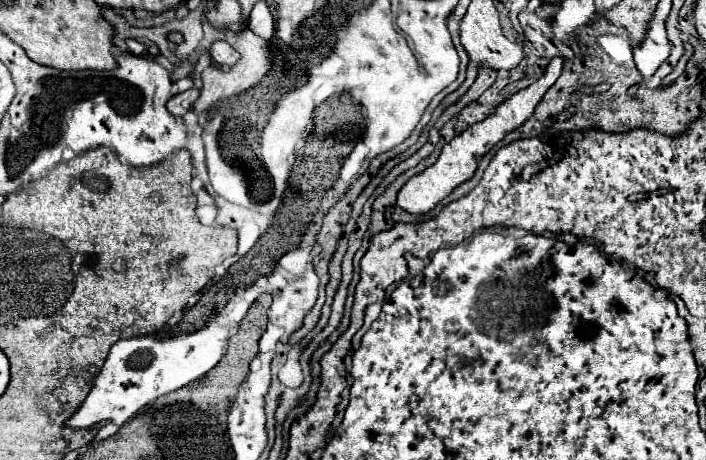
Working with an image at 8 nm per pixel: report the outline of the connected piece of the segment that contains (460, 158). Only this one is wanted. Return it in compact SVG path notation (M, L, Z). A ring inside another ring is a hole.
M556 57L552 59L546 69L544 69L544 75L534 81L530 87L522 89L518 95L510 97L510 101L504 101L502 105L498 105L496 113L492 113L492 117L486 117L484 121L480 123L474 123L470 129L462 131L454 141L446 143L442 147L442 153L438 157L438 161L434 165L430 165L426 171L422 171L420 175L414 175L398 193L398 207L402 207L404 211L408 213L414 213L414 215L426 215L428 211L432 211L444 197L448 197L458 185L462 185L464 181L472 179L476 167L478 167L478 159L482 159L506 133L518 129L524 121L528 121L532 115L534 115L534 109L536 105L542 101L544 93L554 85L554 81L560 77L560 71L562 71L562 57Z

